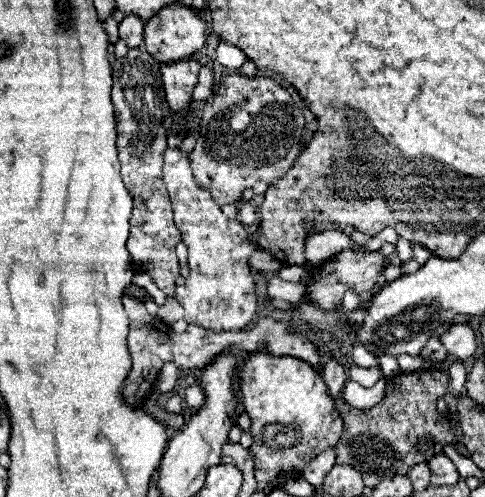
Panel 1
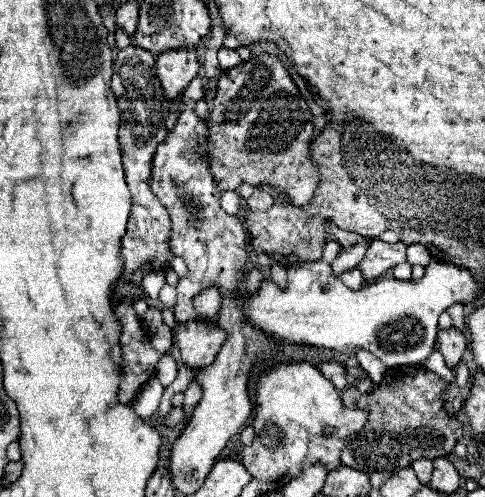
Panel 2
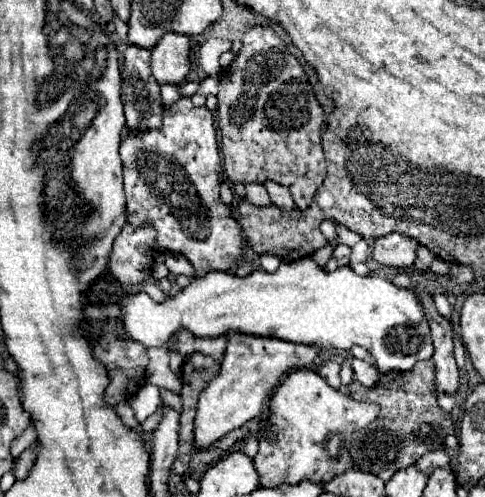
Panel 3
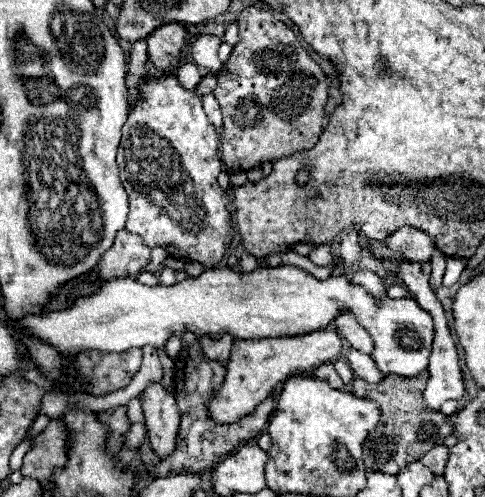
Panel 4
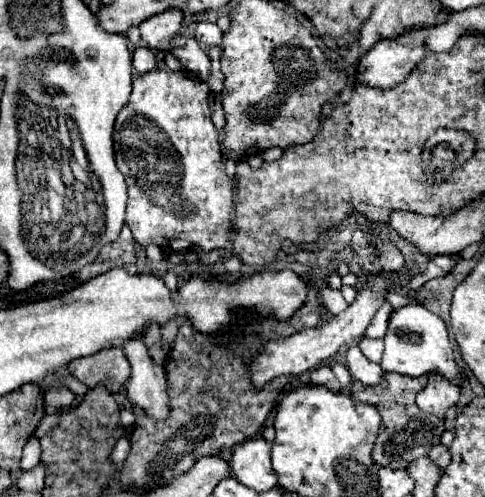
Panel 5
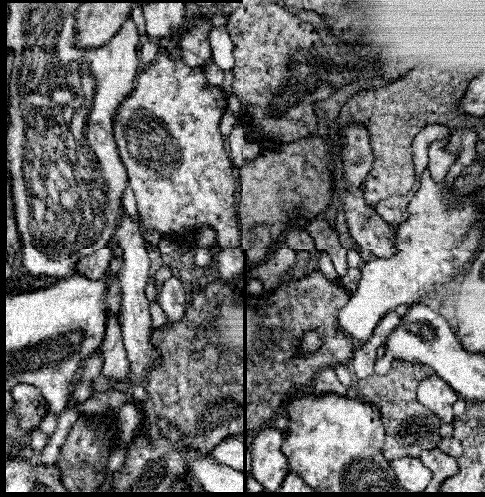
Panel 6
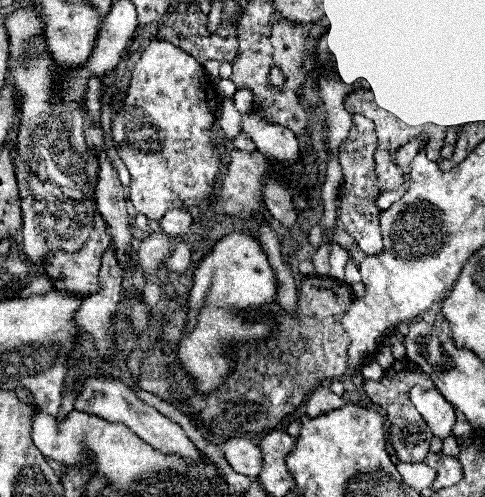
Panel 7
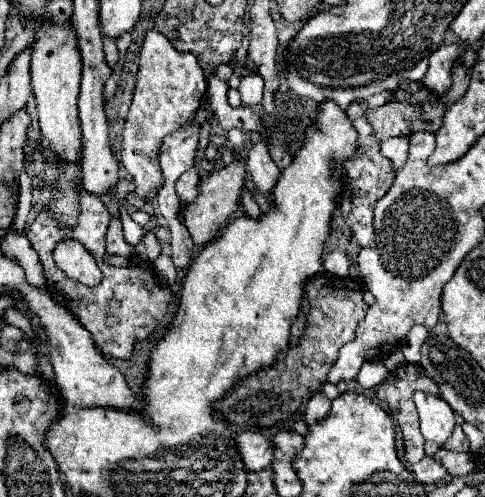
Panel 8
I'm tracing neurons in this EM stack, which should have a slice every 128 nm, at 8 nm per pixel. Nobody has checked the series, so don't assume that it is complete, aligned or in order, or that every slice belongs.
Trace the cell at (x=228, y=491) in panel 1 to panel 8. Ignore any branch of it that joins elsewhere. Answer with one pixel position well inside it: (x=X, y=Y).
(x=288, y=445)

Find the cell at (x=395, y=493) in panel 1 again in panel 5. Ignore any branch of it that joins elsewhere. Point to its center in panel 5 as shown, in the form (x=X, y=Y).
(x=427, y=476)

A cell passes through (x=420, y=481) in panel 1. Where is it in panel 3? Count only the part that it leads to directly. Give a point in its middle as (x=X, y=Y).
(x=432, y=460)

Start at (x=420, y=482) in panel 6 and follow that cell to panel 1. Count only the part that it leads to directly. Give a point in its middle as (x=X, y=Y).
(x=344, y=482)

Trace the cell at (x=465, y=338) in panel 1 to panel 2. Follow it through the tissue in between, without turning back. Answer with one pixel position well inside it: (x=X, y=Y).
(x=451, y=342)

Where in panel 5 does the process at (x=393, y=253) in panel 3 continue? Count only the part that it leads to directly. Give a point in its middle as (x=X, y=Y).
(x=445, y=234)

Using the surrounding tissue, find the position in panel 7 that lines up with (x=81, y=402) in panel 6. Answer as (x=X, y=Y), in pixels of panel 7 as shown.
(x=76, y=408)

